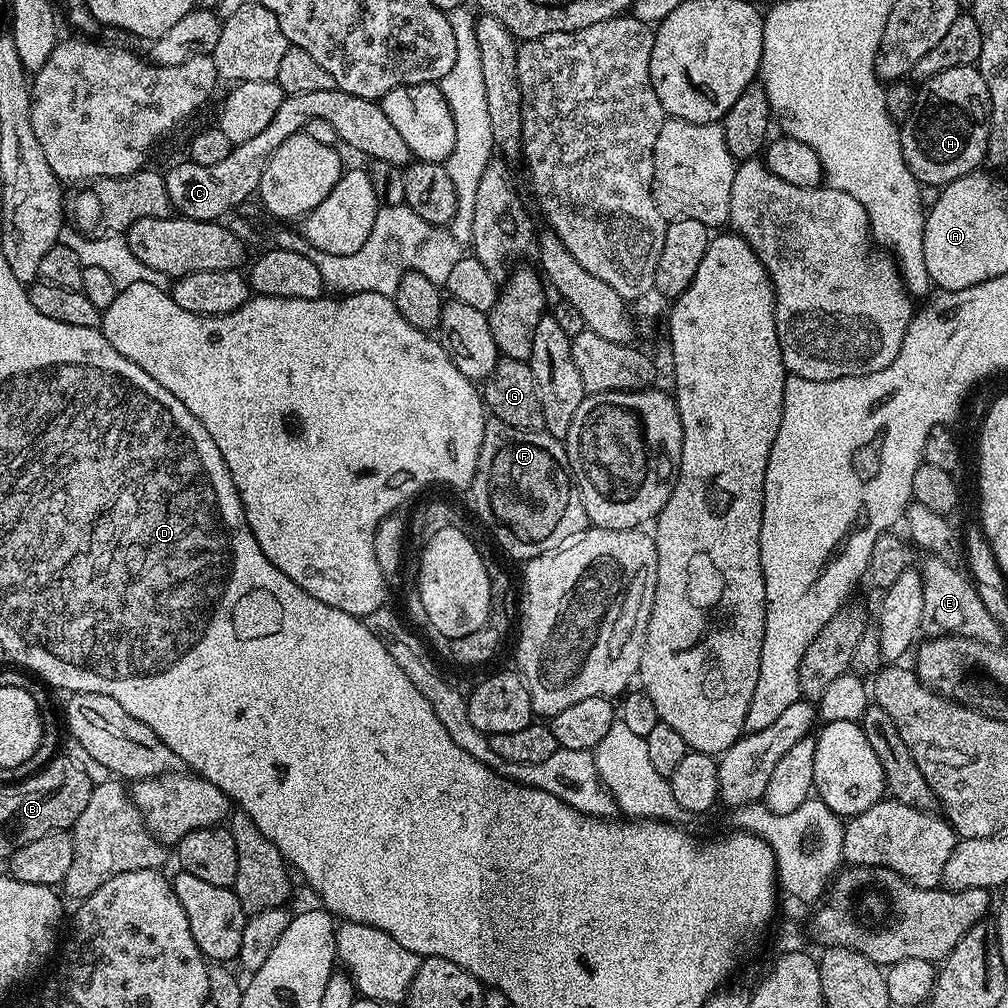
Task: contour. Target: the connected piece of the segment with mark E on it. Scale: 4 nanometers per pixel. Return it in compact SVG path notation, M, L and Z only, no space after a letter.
M929 555L919 574L924 580L922 594L922 632L925 637L964 636L967 640L980 640L995 645L1002 633L1001 625L990 616L976 592L971 579L965 573L947 564L947 559Z

